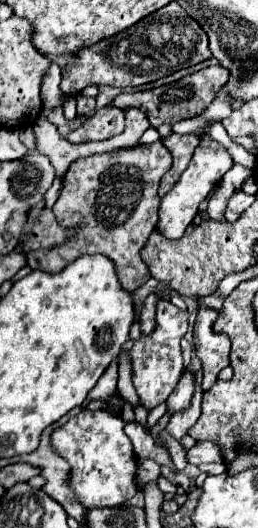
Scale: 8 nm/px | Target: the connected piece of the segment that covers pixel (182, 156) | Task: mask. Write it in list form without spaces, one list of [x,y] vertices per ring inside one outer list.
[[[171,134],[163,140],[163,144],[167,146],[167,150],[173,154],[173,166],[171,170],[161,178],[161,186],[159,186],[159,196],[165,196],[173,184],[179,180],[179,176],[183,174],[183,170],[189,164],[189,158],[193,156],[193,150],[197,146],[197,136],[179,136],[179,134]]]

